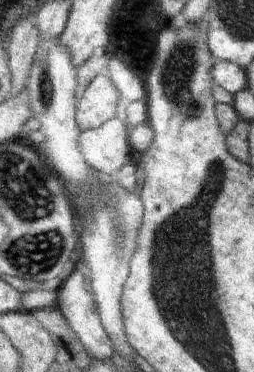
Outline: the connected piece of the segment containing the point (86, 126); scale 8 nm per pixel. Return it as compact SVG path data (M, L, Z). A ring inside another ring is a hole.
M97 75L76 104L76 123L81 130L98 129L121 115L123 102L112 79Z

